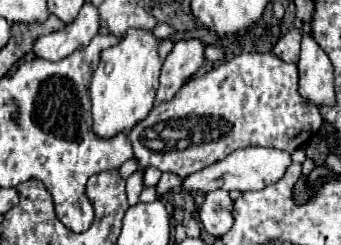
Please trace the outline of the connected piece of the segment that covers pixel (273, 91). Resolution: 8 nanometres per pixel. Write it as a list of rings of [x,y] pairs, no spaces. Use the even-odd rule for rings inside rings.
[[[240,53],[204,75],[190,77],[172,101],[156,103],[150,115],[128,131],[134,157],[140,163],[140,169],[126,181],[128,203],[138,203],[144,187],[140,171],[150,165],[188,177],[250,145],[294,151],[306,145],[320,127],[318,107],[298,91],[294,63],[286,63],[274,53]]]

